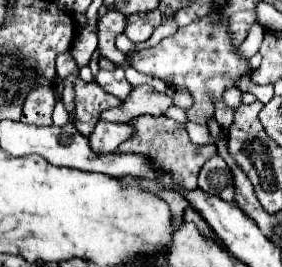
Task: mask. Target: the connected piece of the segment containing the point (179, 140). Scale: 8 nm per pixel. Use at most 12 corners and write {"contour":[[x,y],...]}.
{"contour":[[149,114],[129,122],[119,152],[141,154],[183,190],[197,188],[217,146],[197,146],[185,124]]}

